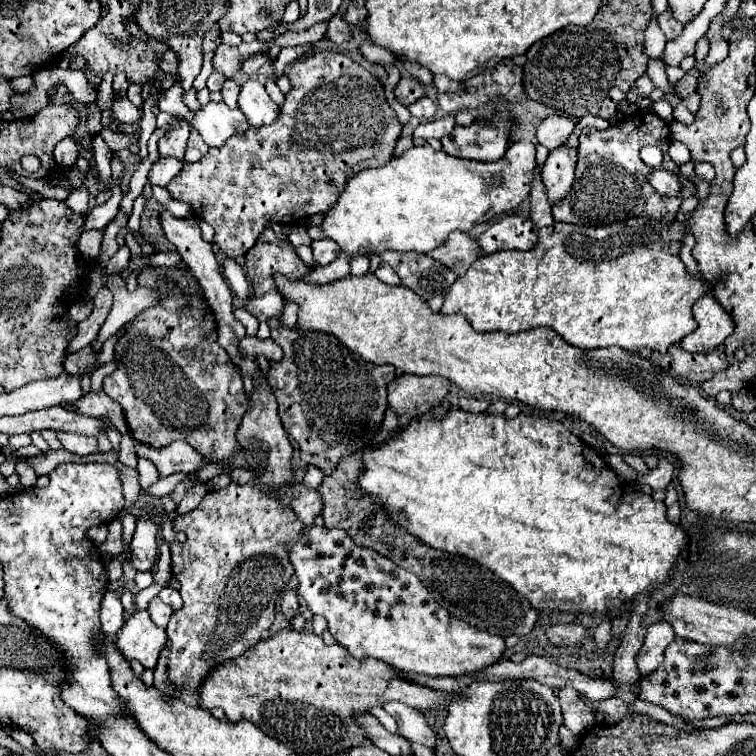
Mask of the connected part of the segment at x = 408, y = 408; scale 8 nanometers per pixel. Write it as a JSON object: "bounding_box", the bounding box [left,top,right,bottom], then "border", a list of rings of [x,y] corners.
{"bounding_box":[388,374,450,418],"border":[[[402,374],[388,384],[388,402],[398,416],[408,414],[414,418],[438,406],[448,394],[448,388],[450,382],[442,376]]]}

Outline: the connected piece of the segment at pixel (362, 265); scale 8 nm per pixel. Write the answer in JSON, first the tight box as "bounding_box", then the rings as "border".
{"bounding_box":[350,256,370,276],"border":[[[358,256],[358,258],[354,258],[354,260],[350,262],[350,266],[352,266],[352,274],[354,274],[354,276],[362,276],[362,274],[368,272],[370,260],[368,260],[366,256]]]}

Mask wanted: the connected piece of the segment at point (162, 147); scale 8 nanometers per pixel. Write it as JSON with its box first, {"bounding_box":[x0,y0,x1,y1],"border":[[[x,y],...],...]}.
{"bounding_box":[158,120,190,160],"border":[[[184,120],[178,122],[174,128],[170,128],[168,134],[164,138],[160,138],[160,142],[158,142],[160,158],[168,158],[170,156],[170,158],[184,160],[188,136],[190,136],[190,126]]]}

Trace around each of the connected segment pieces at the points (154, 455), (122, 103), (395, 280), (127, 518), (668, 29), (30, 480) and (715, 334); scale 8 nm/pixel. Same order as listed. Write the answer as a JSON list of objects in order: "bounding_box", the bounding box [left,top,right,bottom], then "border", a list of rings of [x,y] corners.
[{"bounding_box":[136,442,208,476],"border":[[[136,442],[136,456],[152,460],[160,476],[170,476],[176,472],[190,476],[208,464],[204,456],[196,454],[196,450],[188,446],[188,442],[172,442],[170,446],[164,446],[164,450],[156,450],[154,446],[144,446]]]},{"bounding_box":[112,98,142,124],"border":[[[118,98],[114,100],[114,106],[112,106],[112,112],[116,116],[116,120],[124,122],[124,124],[138,124],[142,122],[142,110],[136,108],[128,98]]]},{"bounding_box":[374,262,400,286],"border":[[[384,262],[378,266],[378,270],[376,270],[374,274],[376,274],[376,278],[378,278],[378,280],[382,280],[384,284],[390,284],[390,286],[400,284],[398,274],[396,274],[396,272],[394,272],[394,270],[392,270],[388,264],[384,264]]]},{"bounding_box":[122,512,136,546],"border":[[[126,512],[126,514],[122,516],[122,525],[124,543],[129,546],[132,540],[132,534],[134,534],[134,526],[136,526],[136,516],[134,516],[134,512]]]},{"bounding_box":[658,10,684,40],"border":[[[666,10],[666,12],[662,12],[662,14],[658,16],[658,26],[660,26],[660,30],[666,34],[668,40],[674,40],[674,38],[678,38],[678,36],[684,32],[684,24],[680,24],[678,20],[674,20],[670,10]]]},{"bounding_box":[16,458,38,488],"border":[[[16,458],[16,474],[20,476],[24,488],[30,488],[30,486],[36,484],[38,474],[34,472],[34,466],[32,466],[32,462],[28,458]]]},{"bounding_box":[680,294,734,352],"border":[[[704,294],[696,300],[694,318],[698,322],[698,328],[680,342],[686,352],[714,350],[734,332],[730,314],[710,294]]]}]

